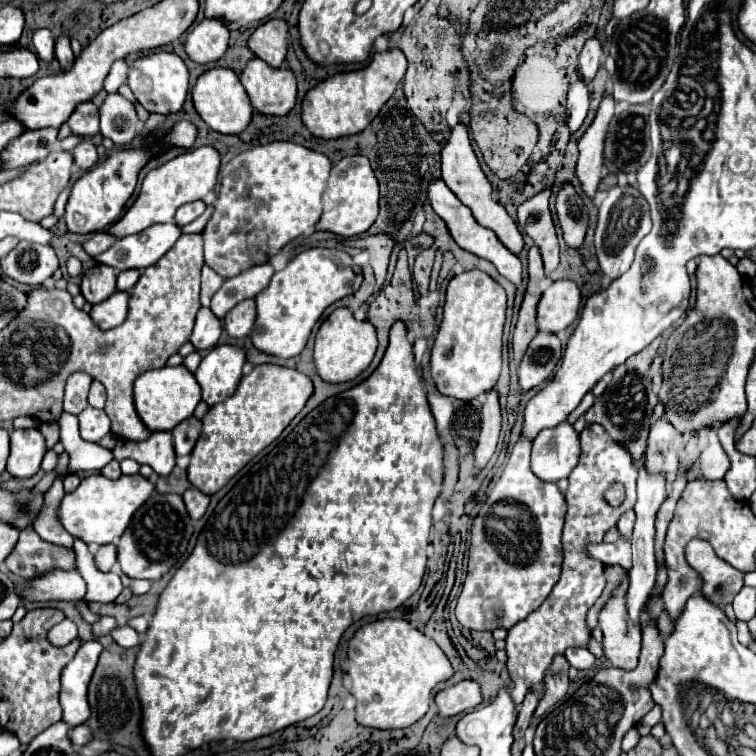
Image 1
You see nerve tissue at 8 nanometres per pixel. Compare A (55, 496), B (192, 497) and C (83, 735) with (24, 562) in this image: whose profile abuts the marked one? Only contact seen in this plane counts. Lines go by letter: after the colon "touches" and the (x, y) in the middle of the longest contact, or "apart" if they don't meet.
A: touches (49, 541)
B: apart
C: apart

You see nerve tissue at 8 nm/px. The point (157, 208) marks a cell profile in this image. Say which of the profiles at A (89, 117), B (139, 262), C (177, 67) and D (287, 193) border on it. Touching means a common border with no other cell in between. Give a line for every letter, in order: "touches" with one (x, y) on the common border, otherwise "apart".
A: apart
B: touches (145, 228)
C: apart
D: touches (218, 177)

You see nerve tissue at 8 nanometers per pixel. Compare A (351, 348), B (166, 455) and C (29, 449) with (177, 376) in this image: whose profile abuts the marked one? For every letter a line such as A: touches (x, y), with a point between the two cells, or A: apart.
A: apart
B: touches (161, 431)
C: apart

